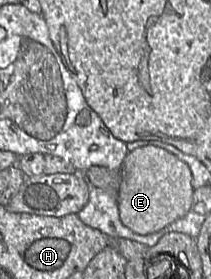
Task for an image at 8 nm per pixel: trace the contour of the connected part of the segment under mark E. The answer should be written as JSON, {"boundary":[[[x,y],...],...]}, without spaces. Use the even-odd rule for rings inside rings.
{"boundary":[[[144,145],[129,151],[121,167],[121,185],[117,195],[121,222],[139,235],[156,233],[184,217],[191,208],[194,188],[189,166],[169,151],[154,145]]]}

